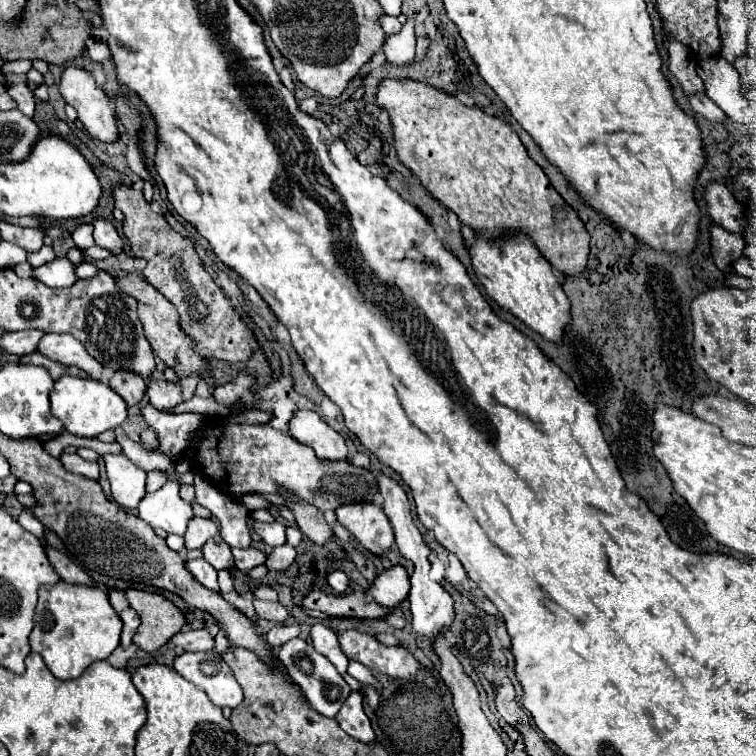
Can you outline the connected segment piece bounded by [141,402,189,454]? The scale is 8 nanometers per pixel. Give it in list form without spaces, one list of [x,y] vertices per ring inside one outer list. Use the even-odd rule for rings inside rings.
[[[149,402],[141,406],[141,416],[155,428],[163,452],[181,454],[189,442],[189,414],[161,414]]]

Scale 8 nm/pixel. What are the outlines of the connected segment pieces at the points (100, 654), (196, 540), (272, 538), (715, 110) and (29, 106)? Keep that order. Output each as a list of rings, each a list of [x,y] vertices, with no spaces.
[[[59,580],[57,584],[39,588],[29,646],[31,652],[43,656],[45,664],[57,678],[71,680],[81,676],[89,664],[109,658],[109,654],[119,646],[121,626],[121,618],[111,606],[109,594],[101,588]]]
[[[193,518],[189,522],[189,528],[185,532],[185,548],[193,550],[193,548],[203,548],[203,544],[217,534],[217,526],[213,520],[205,520],[205,518]]]
[[[251,520],[253,524],[253,530],[261,536],[261,540],[269,546],[280,546],[286,542],[286,527],[279,522],[273,522],[273,524],[265,524],[265,522],[259,522],[259,520]]]
[[[695,92],[695,94],[691,94],[689,102],[691,102],[691,106],[693,106],[693,110],[695,110],[697,114],[705,116],[705,118],[711,120],[711,122],[719,122],[721,118],[725,118],[723,110],[721,110],[705,92]]]
[[[23,82],[23,84],[9,86],[7,92],[9,92],[11,98],[17,102],[17,108],[19,108],[25,116],[33,118],[33,112],[35,112],[35,94],[33,94],[33,90]]]

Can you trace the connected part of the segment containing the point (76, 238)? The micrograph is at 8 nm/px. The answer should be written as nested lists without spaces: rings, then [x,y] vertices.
[[[81,224],[81,226],[71,234],[71,236],[73,236],[73,242],[75,242],[79,248],[89,248],[89,246],[93,246],[95,242],[93,242],[91,232],[93,232],[93,226],[91,226],[91,224]]]

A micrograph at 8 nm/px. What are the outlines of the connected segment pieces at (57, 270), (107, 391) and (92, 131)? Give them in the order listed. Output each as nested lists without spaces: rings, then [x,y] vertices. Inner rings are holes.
[[[55,258],[53,262],[35,268],[33,276],[51,288],[67,288],[79,280],[75,274],[75,266],[67,258]]]
[[[61,376],[51,392],[51,412],[65,424],[67,432],[95,438],[105,430],[117,428],[127,418],[127,402],[99,380]]]
[[[67,66],[63,70],[61,82],[59,82],[59,90],[63,94],[63,98],[67,100],[67,104],[71,104],[77,112],[79,112],[79,120],[83,122],[83,126],[87,128],[89,136],[99,140],[99,142],[115,142],[119,140],[119,128],[117,128],[117,112],[115,112],[115,104],[111,102],[111,98],[103,92],[103,88],[99,88],[93,80],[93,76],[81,68],[75,66]]]

